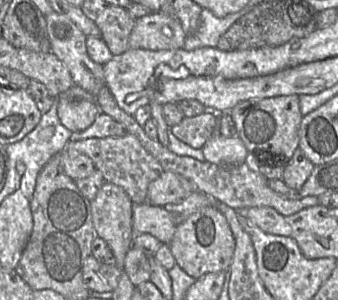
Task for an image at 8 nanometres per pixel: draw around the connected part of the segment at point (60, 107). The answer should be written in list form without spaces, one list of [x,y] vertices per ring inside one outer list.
[[[66,92],[55,99],[57,101],[58,118],[61,124],[71,132],[86,130],[100,113],[95,100],[69,97]]]

